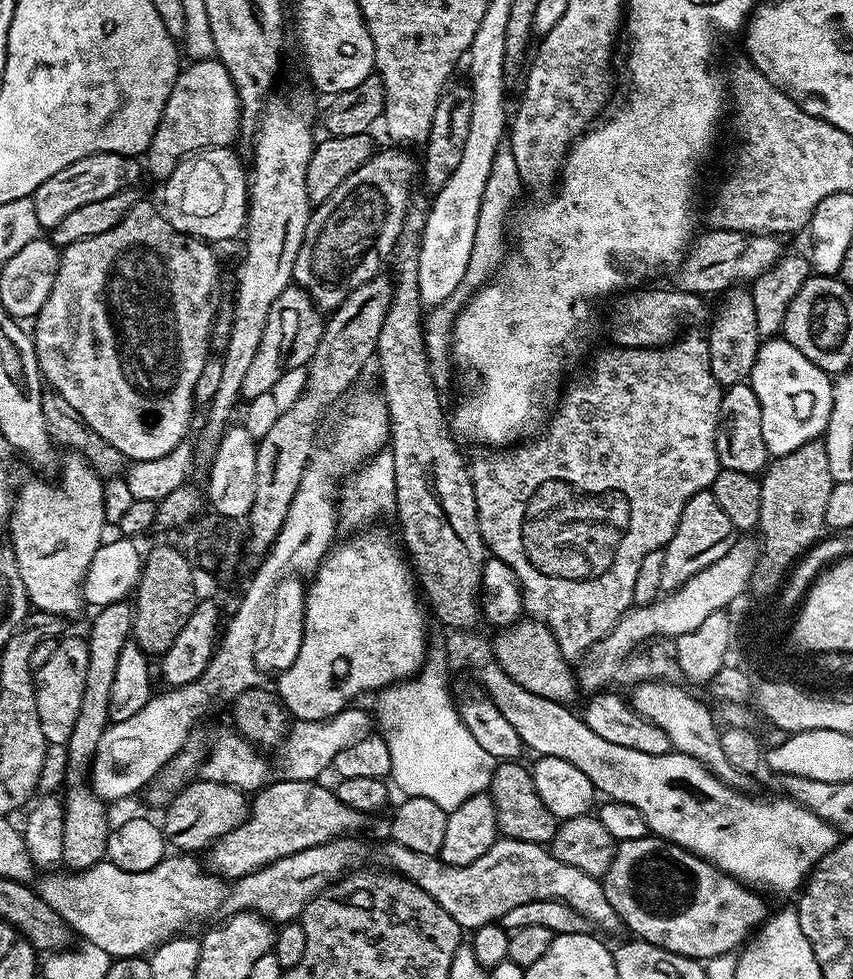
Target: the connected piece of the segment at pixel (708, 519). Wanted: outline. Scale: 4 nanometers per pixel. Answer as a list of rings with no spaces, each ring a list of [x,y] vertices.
[[[712,491],[699,492],[686,502],[682,510],[682,518],[662,551],[662,589],[665,593],[675,592],[681,588],[694,574],[698,574],[706,566],[718,562],[722,554],[730,550],[734,542],[734,529],[730,518],[718,506],[718,498],[714,498]]]

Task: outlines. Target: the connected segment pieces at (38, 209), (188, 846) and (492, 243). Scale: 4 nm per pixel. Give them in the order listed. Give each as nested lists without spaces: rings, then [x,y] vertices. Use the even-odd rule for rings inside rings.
[[[103,152],[82,158],[66,170],[58,170],[54,178],[46,178],[42,186],[31,196],[34,202],[34,214],[38,214],[38,222],[41,229],[51,230],[71,214],[78,210],[78,206],[87,206],[89,202],[98,202],[102,198],[110,198],[110,194],[118,194],[123,188],[135,185],[136,175],[142,172],[142,168],[136,165],[137,161],[130,156]]]
[[[193,779],[163,809],[164,838],[173,849],[184,854],[200,854],[221,840],[230,830],[242,826],[248,817],[250,800],[241,789],[222,782]],[[176,847],[176,848],[174,848]]]
[[[504,142],[490,166],[490,178],[486,178],[486,190],[482,194],[482,206],[478,210],[478,230],[474,234],[474,250],[470,254],[470,266],[464,275],[465,289],[475,290],[481,287],[505,259],[504,227],[507,226],[508,215],[512,212],[512,199],[519,194],[520,188],[522,189],[522,181],[518,174],[518,162],[514,162],[511,143]]]

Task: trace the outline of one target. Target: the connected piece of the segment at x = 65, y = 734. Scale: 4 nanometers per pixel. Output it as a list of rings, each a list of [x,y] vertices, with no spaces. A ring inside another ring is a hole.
[[[83,635],[68,636],[57,643],[54,655],[35,669],[38,718],[42,722],[42,734],[46,734],[49,745],[67,745],[70,734],[74,734],[74,722],[82,706],[82,694],[86,690],[86,666],[88,665],[88,641]]]

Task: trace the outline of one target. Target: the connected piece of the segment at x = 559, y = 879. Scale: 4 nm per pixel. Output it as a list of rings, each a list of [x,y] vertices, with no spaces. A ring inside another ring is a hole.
[[[500,838],[494,846],[490,846],[490,850],[486,850],[486,854],[482,854],[482,858],[478,858],[478,862],[470,862],[466,866],[450,866],[439,856],[418,854],[414,850],[406,850],[406,846],[388,842],[384,848],[384,860],[388,863],[385,865],[396,875],[404,876],[426,890],[426,894],[430,894],[430,898],[434,898],[434,902],[438,902],[438,906],[442,906],[442,910],[446,910],[446,914],[450,914],[450,918],[454,918],[454,922],[458,922],[464,930],[475,930],[499,922],[509,910],[514,910],[514,906],[539,900],[561,900],[566,902],[566,906],[574,906],[578,914],[586,917],[589,925],[596,927],[597,924],[601,933],[621,931],[622,928],[614,906],[610,906],[606,898],[603,883],[595,876],[582,874],[582,870],[577,870],[574,866],[566,866],[566,862],[558,862],[558,858],[554,858],[552,851],[543,844]]]

